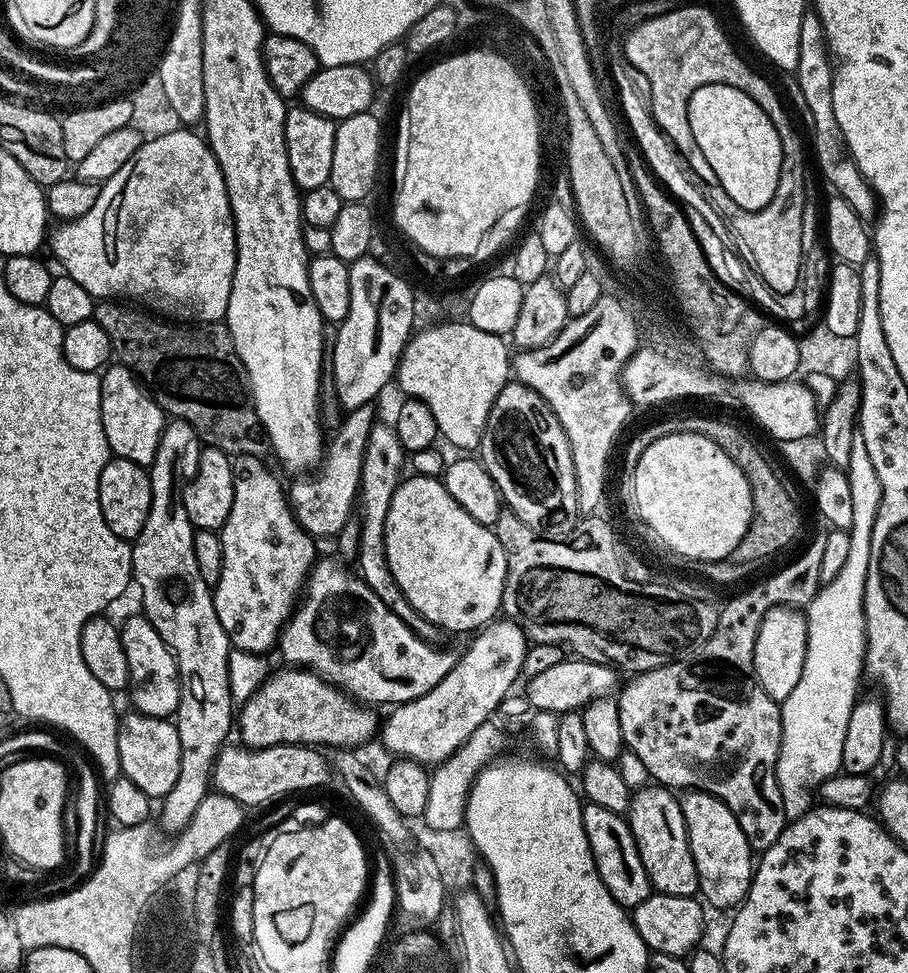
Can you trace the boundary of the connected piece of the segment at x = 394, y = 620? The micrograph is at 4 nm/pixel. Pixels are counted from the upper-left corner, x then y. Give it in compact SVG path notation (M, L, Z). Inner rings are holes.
M320 558L313 564L302 593L302 603L280 633L278 652L288 659L285 661L289 665L311 669L323 680L343 688L352 699L368 706L405 704L434 690L434 686L438 686L456 665L457 653L447 652L444 646L429 644L421 638L411 626L402 622L402 618L398 618L398 614L394 614L394 610L390 610L390 606L386 606L386 602L382 602L382 598L378 598L378 594L374 594L374 590L370 590L370 586L366 586L353 569L351 572L344 565L347 563L343 559L335 559Z

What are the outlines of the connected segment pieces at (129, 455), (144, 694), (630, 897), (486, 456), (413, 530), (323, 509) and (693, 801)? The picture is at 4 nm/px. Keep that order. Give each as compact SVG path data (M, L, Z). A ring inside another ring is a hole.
M112 362L103 369L100 376L100 413L109 453L121 460L151 466L166 423L166 413L151 392L122 363Z
M137 614L119 625L122 650L126 650L128 663L128 688L132 692L131 707L144 716L171 717L180 701L180 675L174 654L162 642L162 634L154 630L148 617Z
M585 803L583 809L582 826L586 826L586 838L590 842L598 874L602 882L606 882L606 890L610 890L610 894L624 909L636 908L638 902L652 895L654 889L646 874L646 866L642 866L642 858L638 854L638 846L628 828L627 819L614 814L614 810L606 810L606 806Z
M509 382L498 394L488 415L484 433L480 436L478 459L496 483L503 503L524 523L539 529L540 524L552 520L556 515L577 515L576 482L578 470L570 450L570 442L554 414L554 410L530 386L519 382Z
M415 474L409 475L409 477L409 480L408 477L401 479L400 485L396 488L394 498L390 502L390 514L386 514L386 558L390 562L390 570L394 574L398 586L402 586L402 594L404 597L430 623L438 625L445 633L468 631L468 633L471 633L473 630L479 630L485 627L501 611L500 599L504 593L504 579L506 578L506 554L502 550L502 542L498 542L496 533L491 527L475 521L451 497L447 486L444 485L443 479L434 476L418 476Z
M375 403L361 408L353 408L340 420L338 427L331 433L324 449L324 458L311 474L300 474L291 485L287 485L288 504L292 507L294 518L301 528L305 528L314 538L320 536L339 537L342 526L353 519L354 509L360 494L362 462L366 454L366 442L370 430L378 422Z
M685 791L679 802L688 831L688 845L700 879L699 895L716 908L735 909L750 890L754 871L754 850L748 845L746 834L742 834L738 818L734 818L721 800L705 792Z

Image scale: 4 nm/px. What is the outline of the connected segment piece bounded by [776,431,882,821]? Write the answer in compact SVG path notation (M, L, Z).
M860 431L854 434L846 471L854 505L854 522L847 529L850 551L842 570L838 570L833 580L821 583L816 597L806 605L808 641L802 674L798 674L798 686L794 686L780 704L782 738L776 781L784 799L784 814L789 821L802 818L813 807L808 788L815 789L822 781L841 771L846 722L850 722L852 708L858 699L856 691L860 688L860 676L862 680L865 675L864 651L868 639L864 595L866 574L870 570L870 538L874 518L878 518L878 506L882 502L882 482L878 482L878 470L874 470L874 462L870 462L870 453Z

